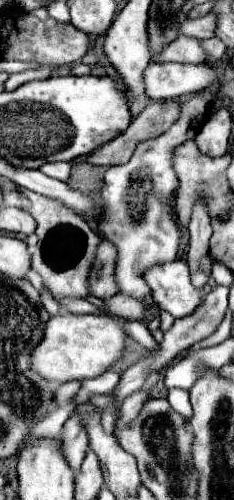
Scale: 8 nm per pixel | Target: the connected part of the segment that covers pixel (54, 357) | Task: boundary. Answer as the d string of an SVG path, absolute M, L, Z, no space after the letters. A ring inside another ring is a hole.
M60 314L52 316L44 328L40 344L30 354L30 368L48 382L70 382L96 378L106 372L124 350L124 328L118 320L100 314L100 316L80 316L80 314Z

